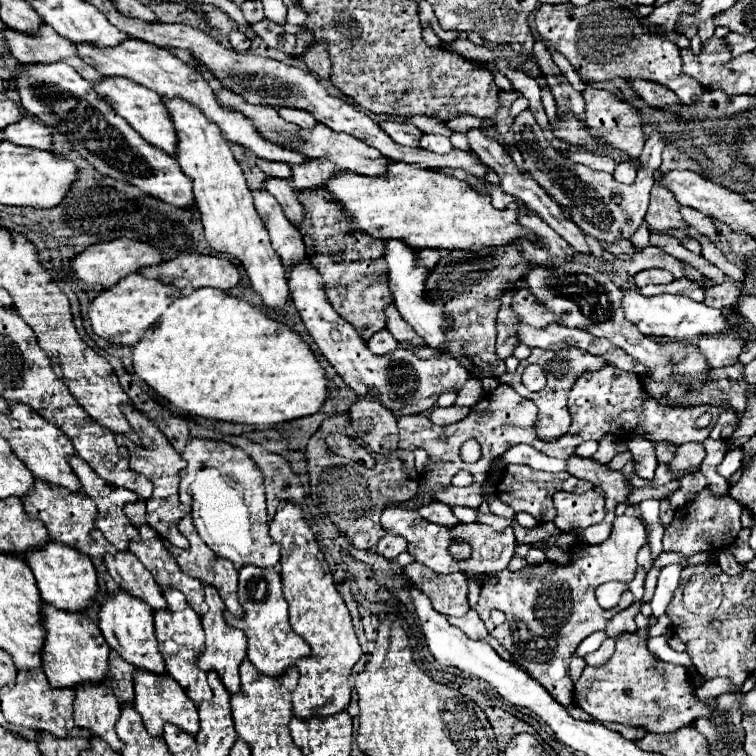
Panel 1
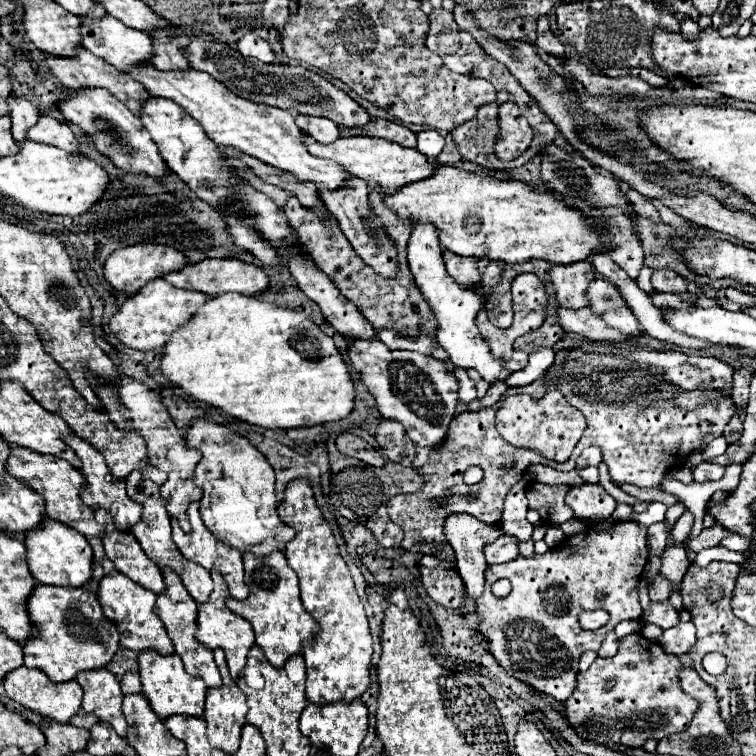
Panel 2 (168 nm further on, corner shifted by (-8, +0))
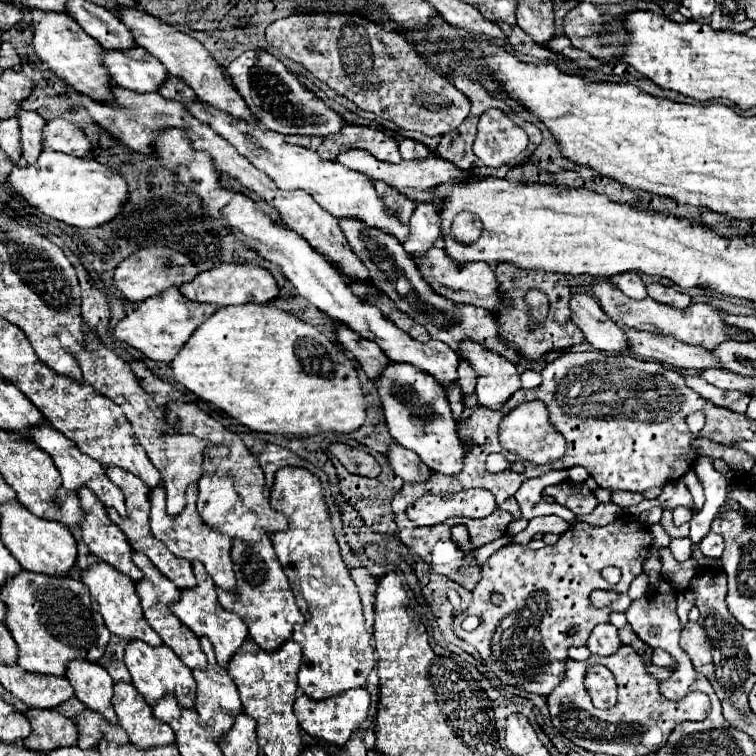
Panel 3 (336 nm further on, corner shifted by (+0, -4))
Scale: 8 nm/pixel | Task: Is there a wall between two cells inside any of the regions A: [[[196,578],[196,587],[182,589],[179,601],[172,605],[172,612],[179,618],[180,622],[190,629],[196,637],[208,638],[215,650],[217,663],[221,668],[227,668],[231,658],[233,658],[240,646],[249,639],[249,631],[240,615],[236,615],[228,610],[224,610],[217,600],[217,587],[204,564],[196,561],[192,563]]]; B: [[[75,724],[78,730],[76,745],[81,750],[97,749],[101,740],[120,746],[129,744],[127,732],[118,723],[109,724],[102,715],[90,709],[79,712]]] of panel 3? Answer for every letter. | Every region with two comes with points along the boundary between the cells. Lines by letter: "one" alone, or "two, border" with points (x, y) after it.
A: one
B: one

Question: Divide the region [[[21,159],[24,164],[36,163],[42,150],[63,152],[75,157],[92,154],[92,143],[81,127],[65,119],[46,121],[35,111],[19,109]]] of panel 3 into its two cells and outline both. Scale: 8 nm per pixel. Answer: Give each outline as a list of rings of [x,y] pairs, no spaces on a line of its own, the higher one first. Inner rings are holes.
[[[19,109],[17,119],[20,129],[21,159],[24,164],[36,163],[38,155],[43,150],[42,129],[47,124],[46,120],[35,111]]]
[[[65,119],[47,121],[42,129],[43,150],[63,152],[75,157],[92,154],[92,143],[81,127]]]

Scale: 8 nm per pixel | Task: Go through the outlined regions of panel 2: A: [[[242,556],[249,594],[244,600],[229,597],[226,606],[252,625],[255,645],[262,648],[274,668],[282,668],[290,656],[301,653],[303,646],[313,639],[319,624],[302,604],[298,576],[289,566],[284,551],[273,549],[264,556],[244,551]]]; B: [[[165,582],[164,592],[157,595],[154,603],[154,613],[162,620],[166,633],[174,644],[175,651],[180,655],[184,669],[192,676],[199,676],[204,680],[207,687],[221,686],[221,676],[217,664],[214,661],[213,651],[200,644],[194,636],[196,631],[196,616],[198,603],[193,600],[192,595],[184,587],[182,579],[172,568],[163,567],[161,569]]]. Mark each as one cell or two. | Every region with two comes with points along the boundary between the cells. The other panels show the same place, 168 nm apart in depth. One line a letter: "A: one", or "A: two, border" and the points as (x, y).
A: one
B: one

